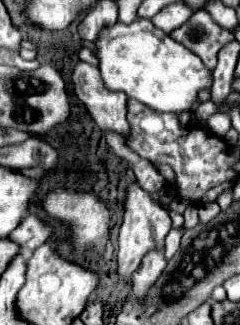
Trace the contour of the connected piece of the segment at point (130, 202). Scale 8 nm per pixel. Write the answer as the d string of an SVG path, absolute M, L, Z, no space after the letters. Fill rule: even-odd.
M137 181L129 183L125 189L125 201L123 201L123 223L119 227L119 253L117 253L117 277L119 283L129 285L133 271L139 267L143 255L155 247L163 247L163 239L171 229L171 217L169 213L153 201L153 197L139 187Z

